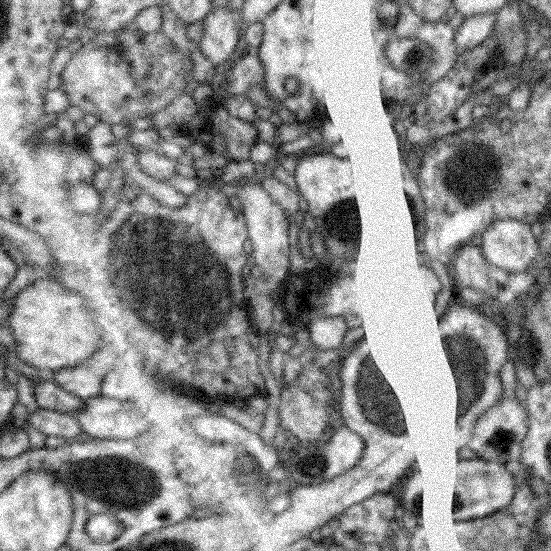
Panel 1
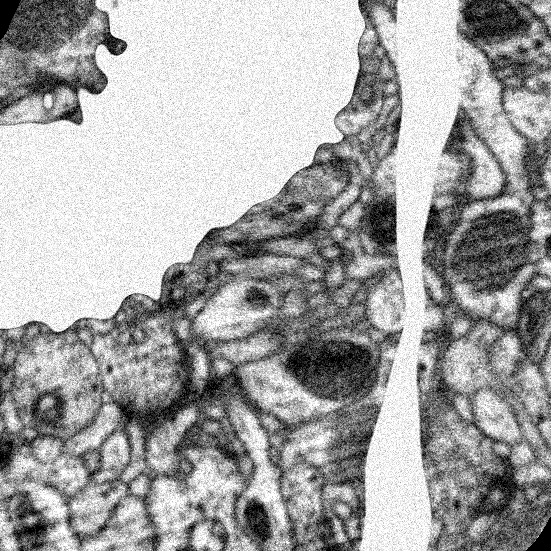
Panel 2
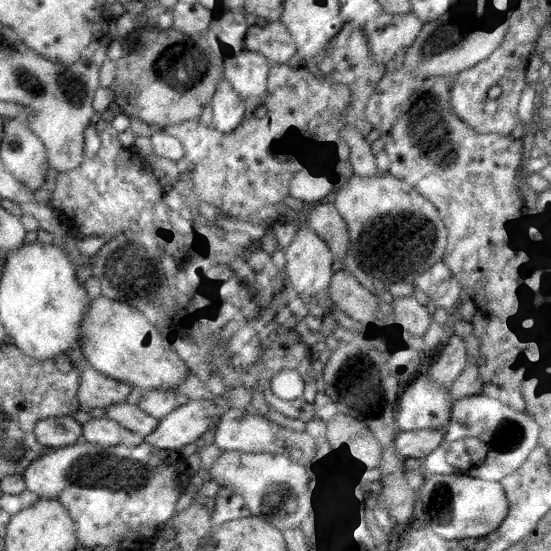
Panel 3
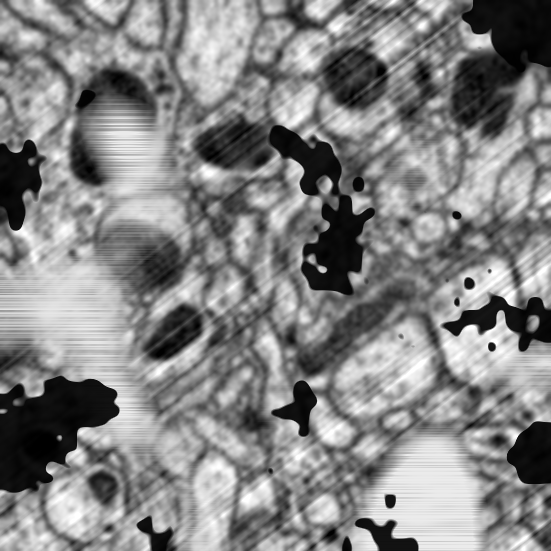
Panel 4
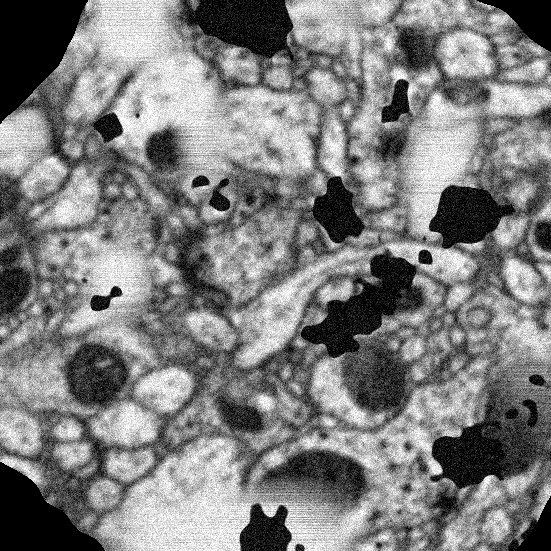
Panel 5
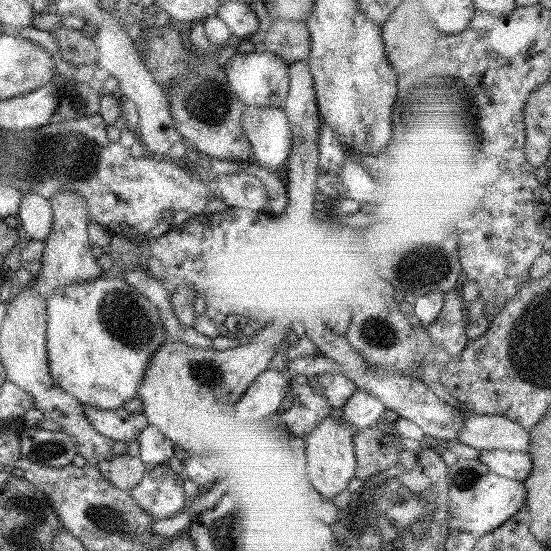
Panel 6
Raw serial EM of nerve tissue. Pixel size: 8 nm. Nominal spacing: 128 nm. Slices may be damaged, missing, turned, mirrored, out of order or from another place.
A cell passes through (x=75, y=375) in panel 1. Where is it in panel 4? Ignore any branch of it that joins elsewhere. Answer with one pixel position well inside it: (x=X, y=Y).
(x=448, y=403)

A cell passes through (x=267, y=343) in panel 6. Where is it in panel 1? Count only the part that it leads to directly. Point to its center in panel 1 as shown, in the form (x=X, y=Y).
(x=51, y=330)

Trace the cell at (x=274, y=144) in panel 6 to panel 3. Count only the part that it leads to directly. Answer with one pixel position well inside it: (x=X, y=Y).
(x=246, y=71)

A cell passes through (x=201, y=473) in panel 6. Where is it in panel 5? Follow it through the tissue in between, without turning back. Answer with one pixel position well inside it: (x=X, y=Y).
(x=324, y=85)

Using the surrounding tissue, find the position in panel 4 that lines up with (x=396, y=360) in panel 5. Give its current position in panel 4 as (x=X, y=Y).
(x=127, y=288)

